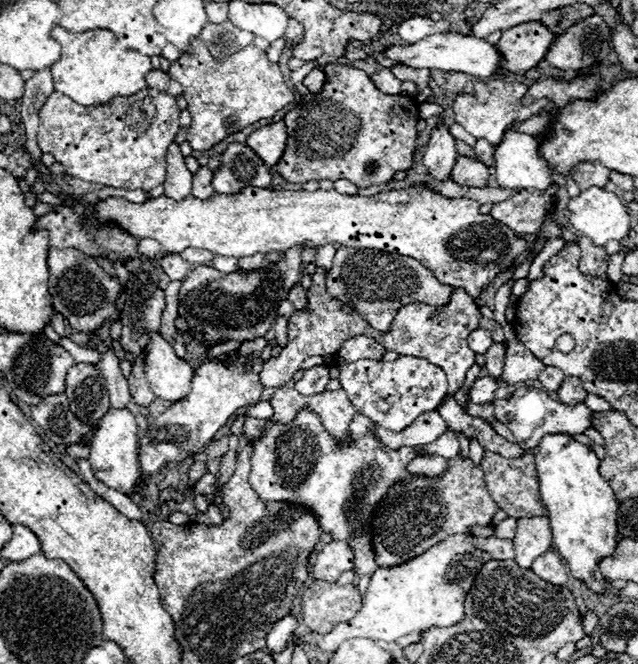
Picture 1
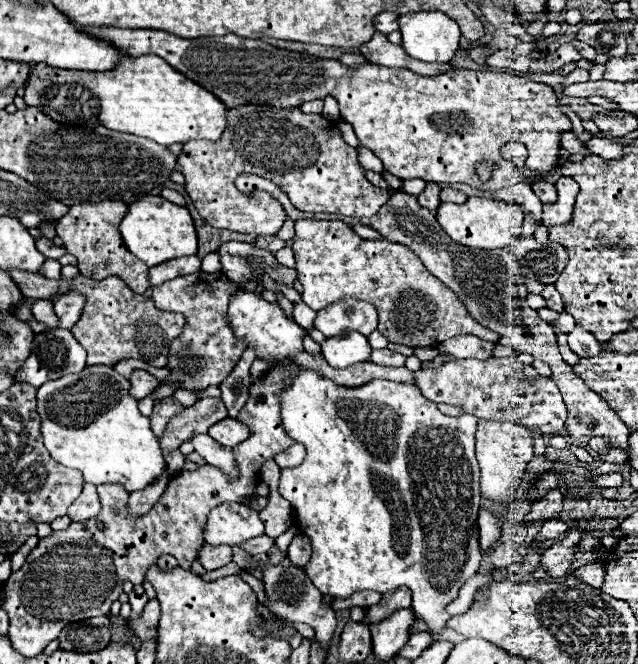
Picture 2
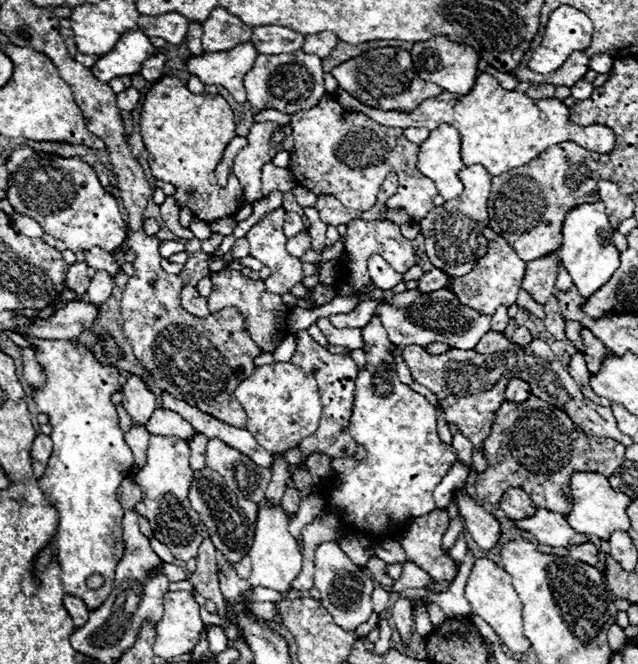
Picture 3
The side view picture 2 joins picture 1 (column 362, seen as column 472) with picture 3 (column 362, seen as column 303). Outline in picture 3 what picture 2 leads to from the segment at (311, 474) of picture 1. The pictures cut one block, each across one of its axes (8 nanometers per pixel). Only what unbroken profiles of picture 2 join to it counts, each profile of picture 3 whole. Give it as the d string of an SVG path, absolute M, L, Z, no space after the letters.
M376 314L362 328L362 340L366 366L360 370L360 376L356 380L356 400L350 420L350 434L358 444L366 446L368 456L362 462L356 462L354 458L332 460L334 472L342 476L342 484L336 492L330 494L330 498L326 498L326 504L334 512L338 512L350 528L370 534L374 538L394 538L404 530L406 520L424 516L436 508L432 492L436 484L440 484L440 480L448 474L452 464L458 460L458 452L452 444L446 444L438 438L436 408L422 394L414 392L410 386L398 380L392 356L394 344L388 340L388 334L384 332L384 326Z

